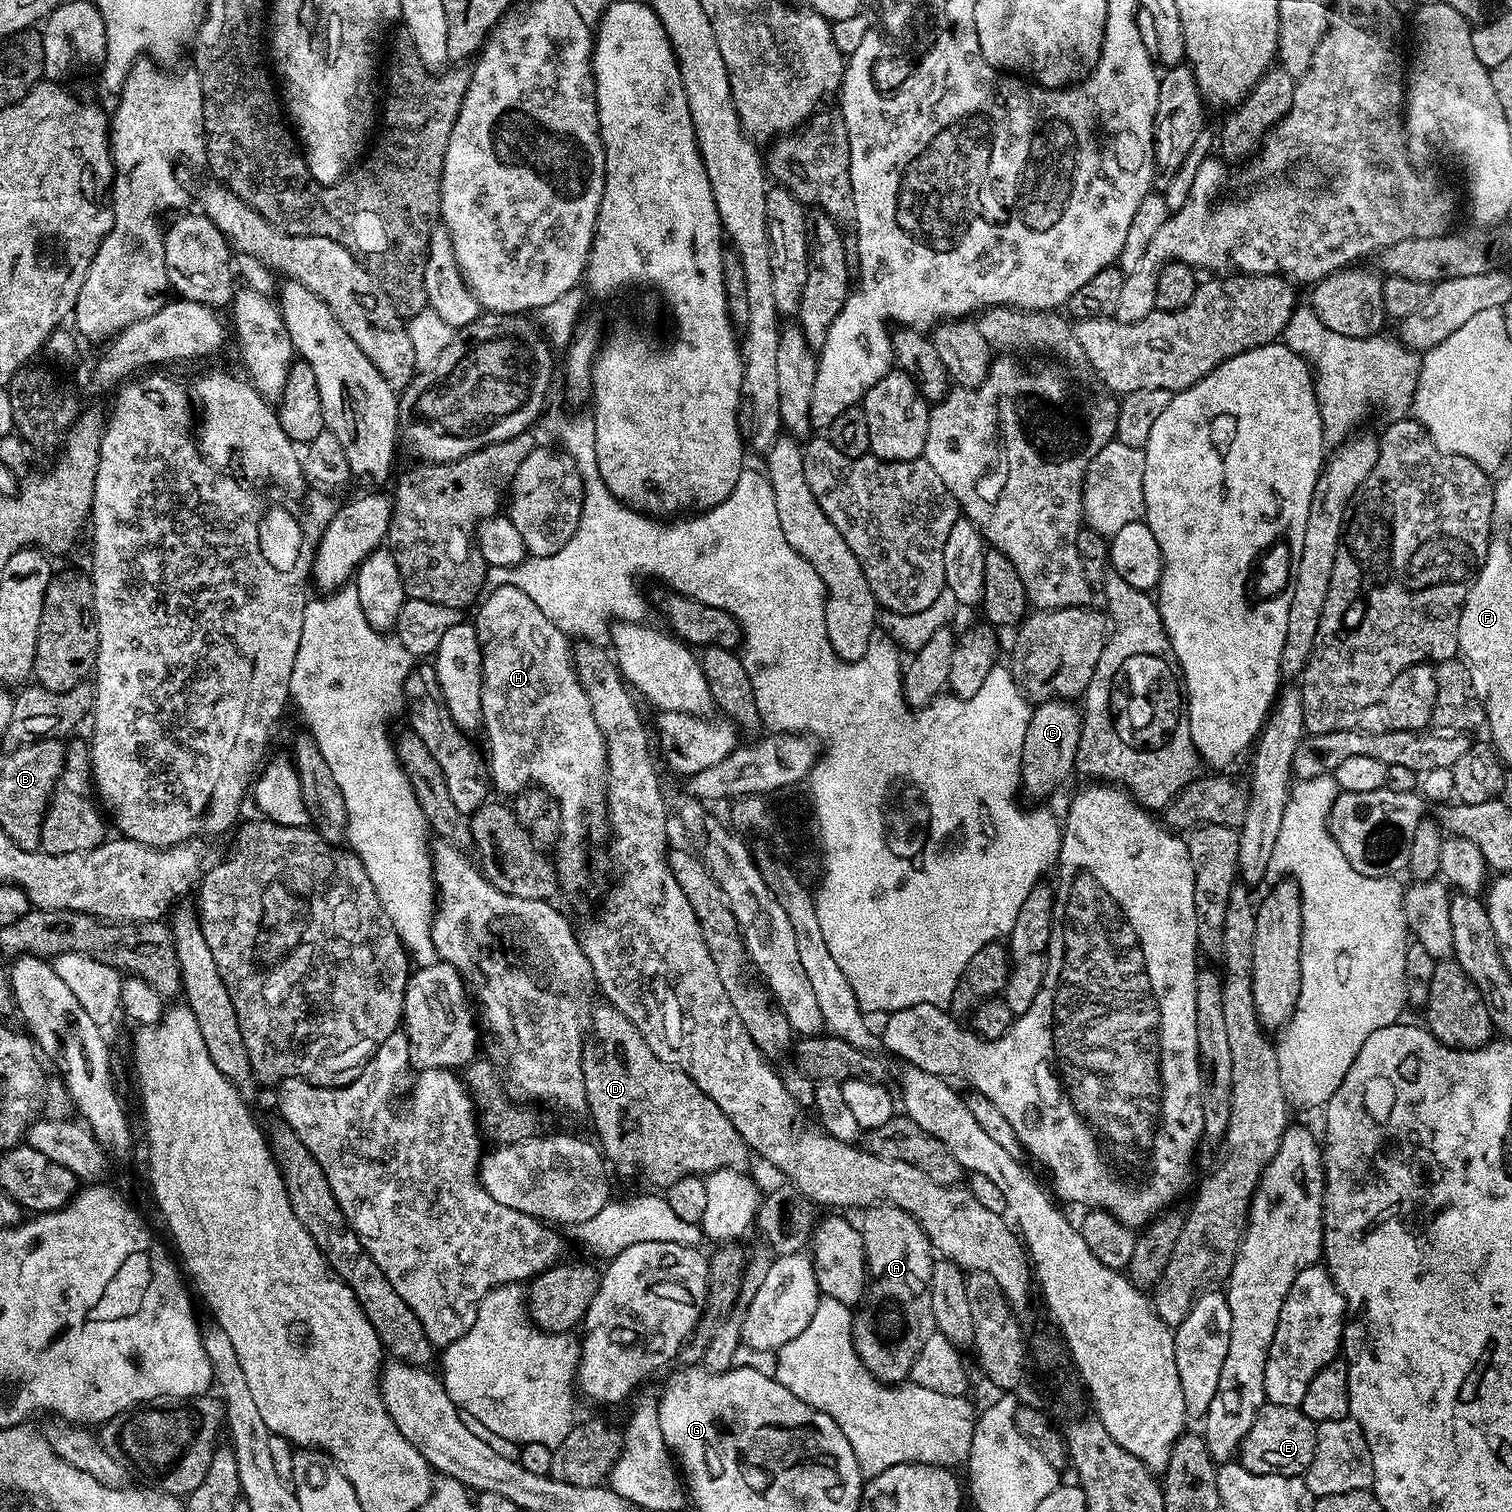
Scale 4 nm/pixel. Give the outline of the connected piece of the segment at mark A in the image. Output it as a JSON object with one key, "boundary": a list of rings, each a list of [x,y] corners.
{"boundary":[[[878,1203],[863,1213],[858,1220],[860,1237],[864,1243],[864,1260],[868,1263],[867,1291],[852,1317],[852,1341],[860,1360],[883,1384],[899,1386],[912,1375],[912,1367],[926,1346],[926,1338],[937,1331],[931,1310],[931,1274],[934,1249],[922,1226],[906,1210],[893,1204]]]}

